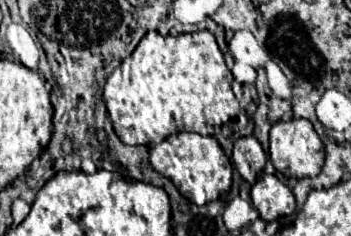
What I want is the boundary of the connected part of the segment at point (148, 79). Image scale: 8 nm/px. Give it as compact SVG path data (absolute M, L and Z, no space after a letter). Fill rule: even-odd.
M208 30L166 38L148 32L136 50L108 76L102 98L114 132L130 146L154 146L176 132L214 136L222 124L240 112L224 56Z

